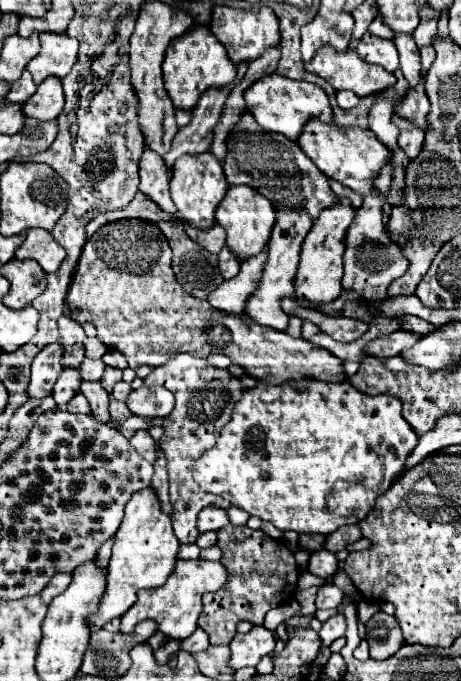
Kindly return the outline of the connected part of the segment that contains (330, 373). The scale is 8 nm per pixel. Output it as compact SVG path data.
M119 220L101 226L83 246L77 270L71 280L71 288L67 294L67 302L71 306L71 318L79 324L93 324L97 328L99 340L111 348L121 352L129 368L137 368L139 364L147 366L161 366L171 356L179 352L223 352L235 364L243 366L245 372L257 380L267 384L283 384L291 378L319 378L323 382L343 382L347 380L343 360L319 348L303 338L291 338L285 332L259 326L245 316L231 316L219 310L213 310L207 300L199 300L189 296L171 270L171 248L167 238L161 234L157 226L141 220Z

